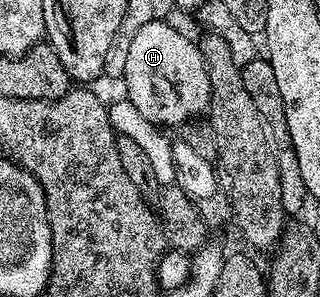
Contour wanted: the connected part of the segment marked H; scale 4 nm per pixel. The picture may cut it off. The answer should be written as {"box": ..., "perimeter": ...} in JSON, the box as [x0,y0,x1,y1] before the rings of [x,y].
{"box":[124,20,211,125],"perimeter":[[[168,20],[147,23],[127,50],[124,96],[152,125],[181,125],[209,108],[211,83],[198,42],[184,37]]]}

